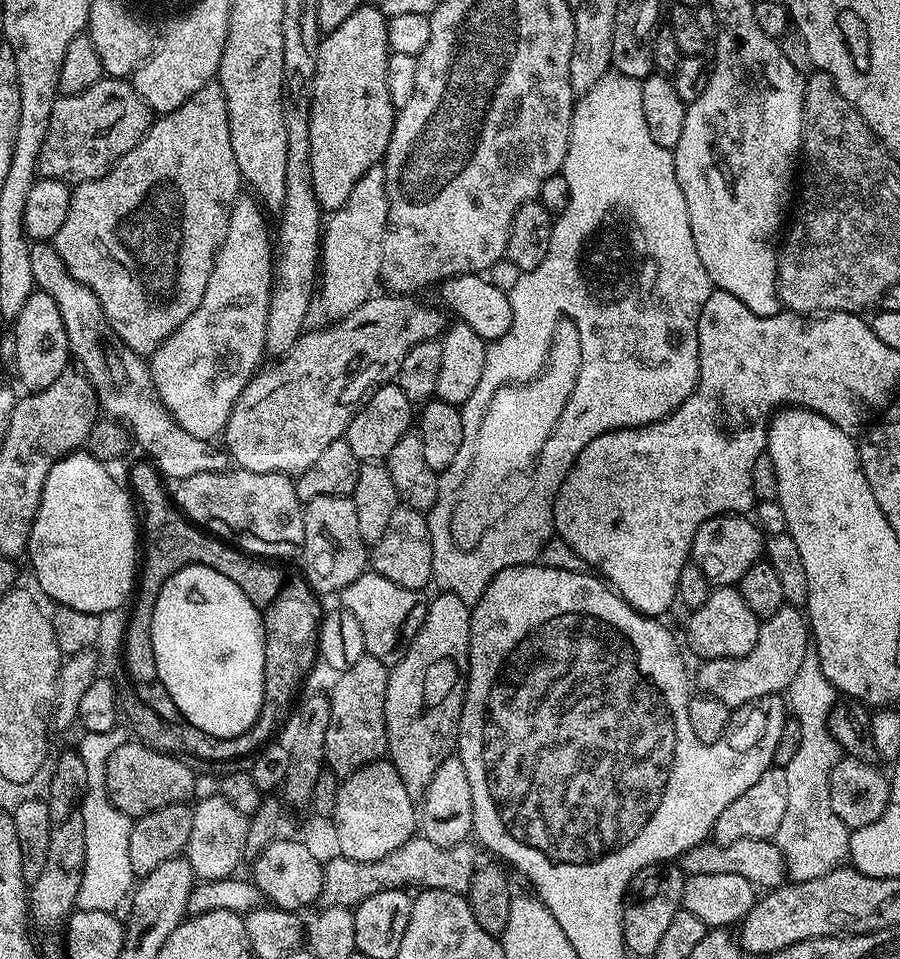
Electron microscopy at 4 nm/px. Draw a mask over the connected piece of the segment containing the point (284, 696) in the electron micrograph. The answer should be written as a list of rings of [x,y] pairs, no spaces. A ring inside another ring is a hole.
[[[297,578],[297,580],[289,579],[273,601],[265,607],[262,614],[264,617],[264,641],[266,642],[266,663],[263,670],[263,710],[259,712],[256,724],[250,730],[236,735],[232,739],[216,739],[214,742],[209,742],[208,748],[212,748],[212,752],[208,752],[205,763],[216,764],[217,762],[236,760],[248,754],[249,756],[253,755],[265,744],[269,743],[275,737],[273,735],[277,732],[282,722],[284,721],[285,723],[289,719],[292,707],[299,697],[298,692],[314,662],[317,663],[318,660],[318,648],[313,642],[317,637],[320,623],[323,620],[324,606],[322,606],[320,600],[321,597],[309,587],[307,580],[303,578]]]

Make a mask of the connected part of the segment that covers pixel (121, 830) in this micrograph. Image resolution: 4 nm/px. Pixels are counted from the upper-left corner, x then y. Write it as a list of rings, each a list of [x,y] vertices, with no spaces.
[[[117,726],[105,732],[84,732],[81,735],[78,751],[82,763],[86,766],[88,791],[84,793],[84,833],[86,834],[86,858],[82,886],[78,890],[76,908],[80,910],[98,910],[99,912],[117,911],[120,903],[129,899],[134,887],[134,873],[130,866],[130,830],[133,817],[118,810],[110,802],[106,790],[106,768],[110,754],[118,746],[129,743],[130,732],[127,727]]]

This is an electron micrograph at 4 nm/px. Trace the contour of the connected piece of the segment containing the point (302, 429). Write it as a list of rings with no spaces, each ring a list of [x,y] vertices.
[[[373,294],[343,320],[329,323],[329,328],[320,328],[317,332],[305,331],[296,345],[275,361],[276,368],[261,367],[248,381],[244,392],[234,402],[228,425],[222,433],[223,447],[235,463],[236,460],[240,463],[237,465],[243,471],[258,474],[277,472],[295,478],[310,470],[310,466],[318,462],[322,450],[326,450],[330,442],[343,437],[354,418],[357,405],[372,389],[395,381],[398,366],[402,366],[402,358],[406,358],[408,351],[418,346],[418,342],[437,339],[445,331],[445,313],[439,307],[419,304],[408,294],[380,295]]]

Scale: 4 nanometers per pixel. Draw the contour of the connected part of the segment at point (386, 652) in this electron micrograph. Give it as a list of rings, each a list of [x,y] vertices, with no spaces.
[[[365,570],[358,578],[354,578],[354,582],[350,582],[350,586],[341,590],[338,604],[354,614],[354,618],[358,618],[358,626],[362,626],[365,653],[378,658],[378,662],[391,666],[405,656],[408,647],[424,625],[430,603],[429,597],[424,595],[423,591],[398,586],[398,582],[382,578],[382,574]]]

